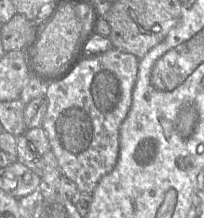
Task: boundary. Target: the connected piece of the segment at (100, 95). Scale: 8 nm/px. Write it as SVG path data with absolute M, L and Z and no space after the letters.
M112 48L101 56L80 63L63 81L45 86L48 106L41 127L46 131L62 175L73 181L80 193L92 193L100 179L117 163L120 126L131 107L139 60L133 54Z

